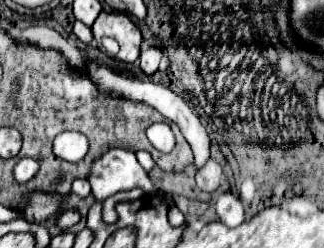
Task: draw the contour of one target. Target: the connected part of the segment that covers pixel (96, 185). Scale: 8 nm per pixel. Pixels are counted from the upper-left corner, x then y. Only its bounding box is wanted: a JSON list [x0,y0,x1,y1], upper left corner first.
[87,149,155,201]

